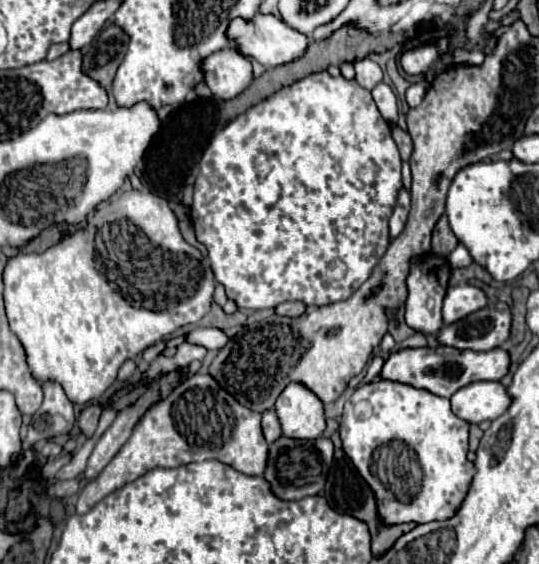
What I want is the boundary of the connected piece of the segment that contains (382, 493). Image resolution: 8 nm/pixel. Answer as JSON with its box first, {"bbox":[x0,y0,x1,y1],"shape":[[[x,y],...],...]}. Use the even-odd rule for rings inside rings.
{"bbox":[340,380,474,524],"shape":[[[378,380],[362,384],[344,404],[340,438],[344,452],[376,494],[380,518],[386,524],[424,524],[450,518],[470,488],[474,466],[466,458],[468,426],[450,410],[446,398],[438,396],[434,402],[426,390]],[[396,444],[406,448],[384,448]]]}

